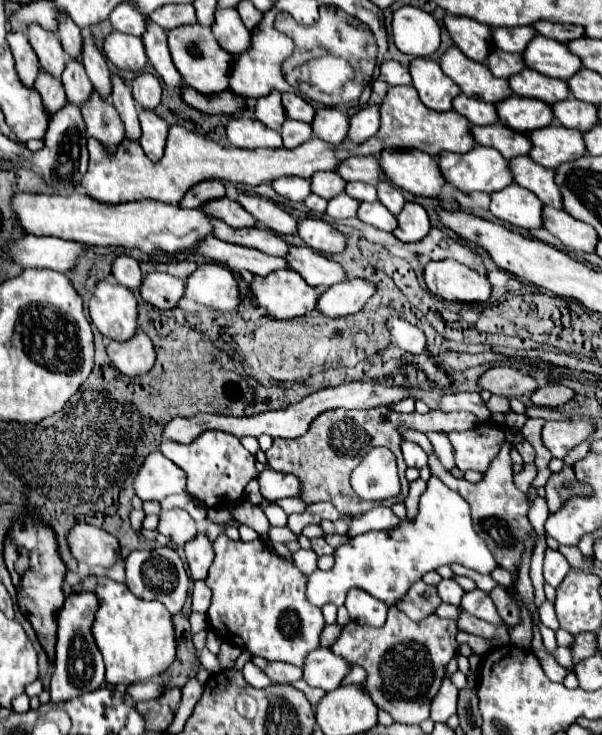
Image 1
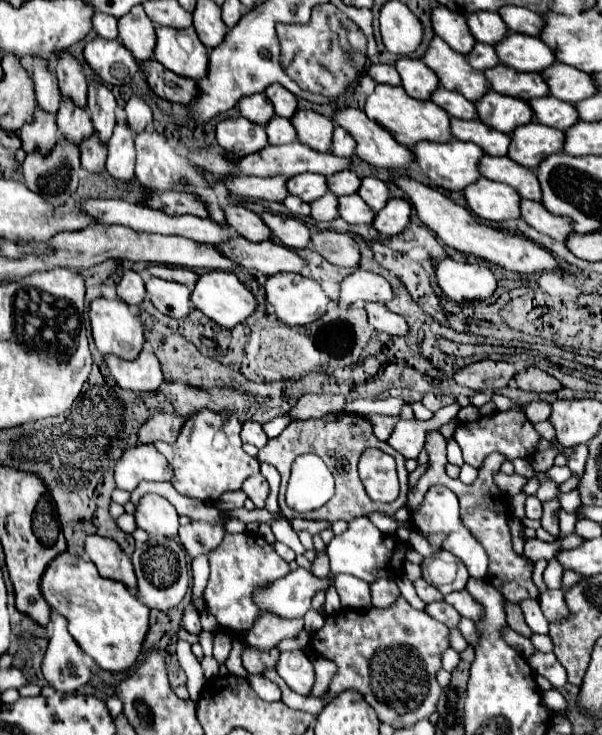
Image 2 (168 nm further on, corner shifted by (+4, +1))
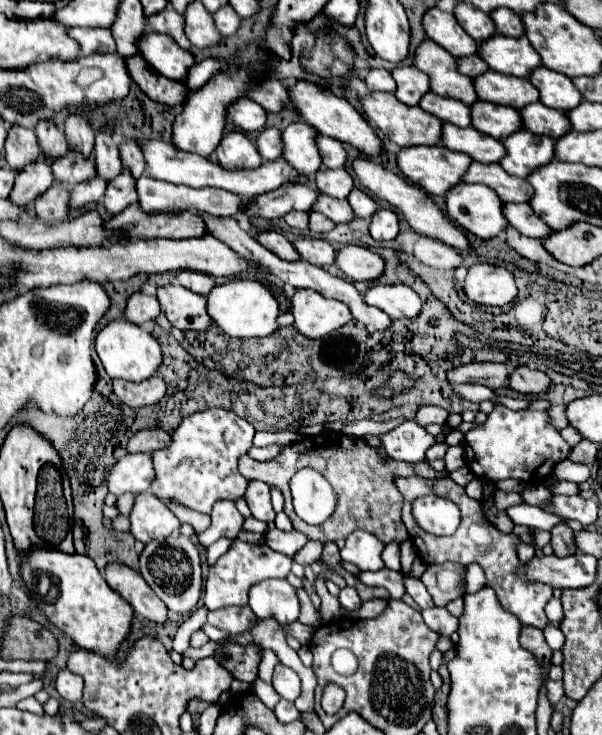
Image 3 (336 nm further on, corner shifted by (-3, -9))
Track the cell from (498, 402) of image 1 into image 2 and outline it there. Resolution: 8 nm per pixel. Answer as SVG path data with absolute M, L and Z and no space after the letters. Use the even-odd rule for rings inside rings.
M451 404L451 406L445 406L441 410L437 410L433 414L431 420L417 420L417 418L411 418L411 420L399 420L387 440L387 444L391 448L395 448L399 454L403 454L405 458L417 458L419 452L423 450L425 446L425 438L429 432L437 432L439 426L447 424L451 418L457 416L457 410L459 410L459 404Z

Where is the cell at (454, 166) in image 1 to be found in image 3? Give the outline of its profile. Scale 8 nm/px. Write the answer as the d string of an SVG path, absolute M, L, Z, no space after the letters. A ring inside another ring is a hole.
M410 146L398 152L398 166L404 172L404 176L410 178L412 184L420 184L428 194L436 196L446 196L450 188L454 188L454 184L458 186L470 162L472 162L470 156L448 150L446 146Z

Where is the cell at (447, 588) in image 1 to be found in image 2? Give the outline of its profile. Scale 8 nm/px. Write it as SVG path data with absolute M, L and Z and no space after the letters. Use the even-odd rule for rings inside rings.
M415 580L413 584L415 584L415 590L417 590L417 594L419 594L419 598L423 602L439 602L439 600L443 600L443 594L435 586L427 584L425 580Z

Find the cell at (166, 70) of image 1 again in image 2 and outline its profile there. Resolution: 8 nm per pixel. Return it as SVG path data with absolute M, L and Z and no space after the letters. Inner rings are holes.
M135 6L125 16L119 18L119 40L127 50L131 50L137 62L153 58L155 48L155 28L147 18L143 6Z

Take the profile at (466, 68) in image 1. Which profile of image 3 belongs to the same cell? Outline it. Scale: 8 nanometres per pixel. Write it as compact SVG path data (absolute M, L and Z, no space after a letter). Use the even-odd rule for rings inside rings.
M432 40L416 48L414 66L430 76L430 90L438 96L450 96L472 106L478 100L474 80L458 72L458 60Z

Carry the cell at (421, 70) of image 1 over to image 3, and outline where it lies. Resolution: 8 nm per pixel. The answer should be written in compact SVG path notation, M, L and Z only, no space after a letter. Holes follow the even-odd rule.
M402 66L402 68L394 68L392 76L398 84L396 88L396 98L408 106L416 106L420 104L422 96L430 90L430 80L424 72L420 72L416 66Z

